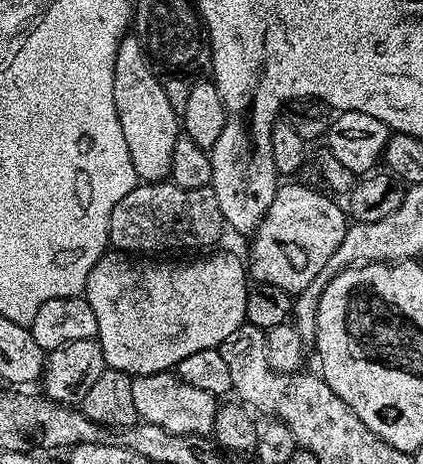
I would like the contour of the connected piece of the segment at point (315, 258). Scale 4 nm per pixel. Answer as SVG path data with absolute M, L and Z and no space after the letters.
M299 181L284 182L287 184L276 190L273 205L269 205L259 227L250 236L251 252L245 255L245 266L255 283L277 285L277 289L288 293L304 291L313 277L325 269L349 226L346 210L340 204L338 207L330 194L295 182Z

